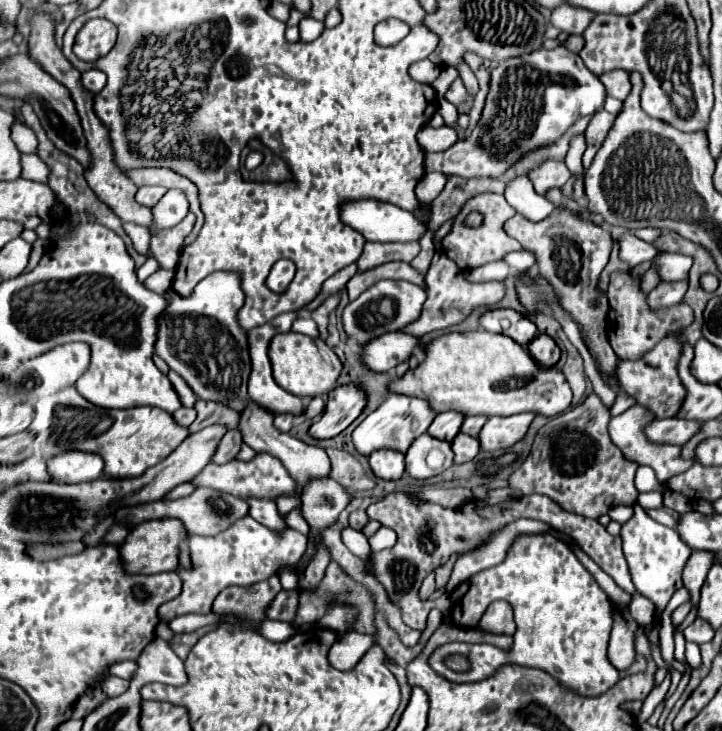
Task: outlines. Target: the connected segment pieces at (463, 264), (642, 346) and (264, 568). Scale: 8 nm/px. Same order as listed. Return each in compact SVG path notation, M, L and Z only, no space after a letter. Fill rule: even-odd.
M484 192L484 194L478 194L476 198L470 198L462 210L454 216L454 222L452 222L452 230L444 236L444 252L450 260L454 260L458 264L460 270L468 270L468 268L476 268L476 266L482 266L486 262L492 262L492 260L500 260L506 252L510 250L520 250L522 246L514 240L514 238L508 238L508 234L504 232L504 222L510 220L514 216L514 208L508 206L504 195L492 194L492 192ZM470 210L480 210L484 214L484 224L480 228L466 228L462 224L464 220L464 214L468 214Z
M614 272L610 276L608 288L610 312L608 312L608 340L618 358L640 358L640 354L648 352L656 342L660 342L668 332L678 332L692 324L692 308L686 304L678 304L672 308L650 310L646 306L646 294L640 292L638 280L632 280L628 272Z
M240 518L228 530L208 538L208 536L192 536L190 538L190 556L192 556L192 570L178 568L178 574L184 582L182 594L166 604L160 606L160 616L178 616L188 612L210 612L214 598L228 586L236 584L256 584L272 574L280 566L296 564L302 554L306 552L308 538L296 530L288 530L284 534L274 534L254 518Z

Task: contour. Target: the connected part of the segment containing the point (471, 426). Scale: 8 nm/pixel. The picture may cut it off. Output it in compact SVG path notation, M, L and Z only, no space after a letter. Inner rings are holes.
M468 416L468 418L464 418L464 422L460 426L460 432L468 434L468 436L478 436L478 432L482 430L486 420L488 420L486 416Z

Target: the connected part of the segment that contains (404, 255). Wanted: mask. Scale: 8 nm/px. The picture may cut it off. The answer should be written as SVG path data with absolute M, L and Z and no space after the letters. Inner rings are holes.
M366 242L362 256L358 258L358 272L372 270L380 264L402 260L410 262L420 252L420 244L406 242L406 244L388 244L388 242Z

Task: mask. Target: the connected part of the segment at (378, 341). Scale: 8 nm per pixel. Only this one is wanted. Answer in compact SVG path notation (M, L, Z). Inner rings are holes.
M404 332L382 334L360 348L360 360L368 370L390 372L400 362L408 360L418 338Z

